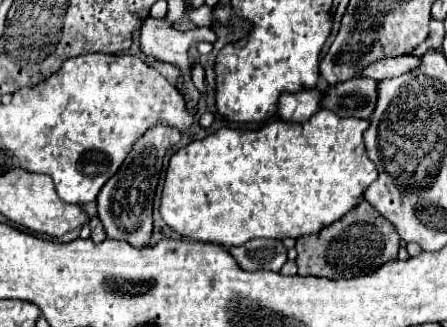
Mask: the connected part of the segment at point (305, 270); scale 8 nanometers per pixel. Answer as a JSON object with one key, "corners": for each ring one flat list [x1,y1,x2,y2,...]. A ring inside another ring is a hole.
{"corners":[[366,200,346,212,340,220,326,226,318,234,308,234,298,238,298,274,302,276,328,276,328,278,352,278,368,274,378,266,396,260,400,248,400,236,394,226,376,212]]}

